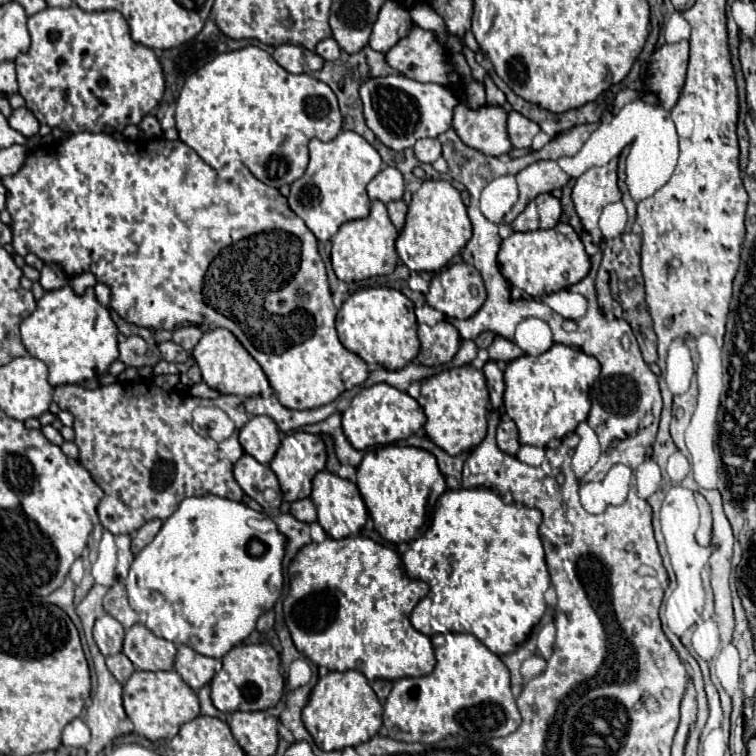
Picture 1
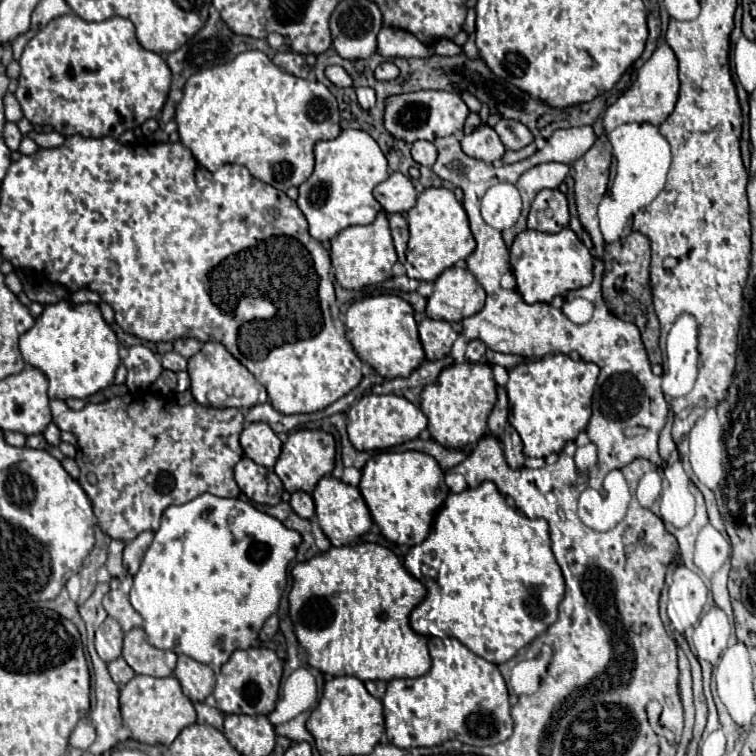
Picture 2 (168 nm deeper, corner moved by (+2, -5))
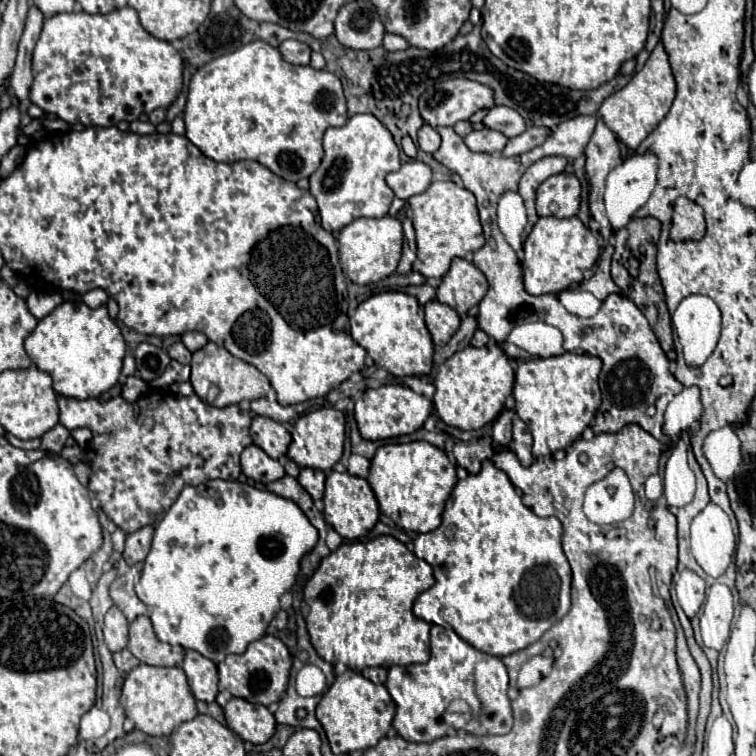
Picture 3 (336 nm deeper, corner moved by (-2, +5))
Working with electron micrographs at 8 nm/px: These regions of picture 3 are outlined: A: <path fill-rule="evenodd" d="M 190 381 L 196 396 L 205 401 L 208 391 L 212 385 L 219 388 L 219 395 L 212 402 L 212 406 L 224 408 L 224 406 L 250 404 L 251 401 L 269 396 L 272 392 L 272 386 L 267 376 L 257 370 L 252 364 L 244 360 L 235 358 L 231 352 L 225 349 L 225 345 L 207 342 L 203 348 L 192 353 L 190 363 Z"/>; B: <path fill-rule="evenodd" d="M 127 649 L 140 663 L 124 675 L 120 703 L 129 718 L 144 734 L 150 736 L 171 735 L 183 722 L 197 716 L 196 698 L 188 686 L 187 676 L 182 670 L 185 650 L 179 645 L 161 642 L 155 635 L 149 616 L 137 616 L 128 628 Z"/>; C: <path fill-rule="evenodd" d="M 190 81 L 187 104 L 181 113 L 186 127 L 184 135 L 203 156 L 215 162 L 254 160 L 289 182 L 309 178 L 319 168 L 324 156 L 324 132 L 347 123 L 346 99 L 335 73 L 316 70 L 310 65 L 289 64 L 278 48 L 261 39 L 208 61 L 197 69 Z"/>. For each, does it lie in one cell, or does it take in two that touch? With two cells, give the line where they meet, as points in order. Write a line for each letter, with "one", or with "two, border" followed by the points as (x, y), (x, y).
A: one
B: two, border (140, 663), (159, 666), (177, 665), (181, 667)
C: one

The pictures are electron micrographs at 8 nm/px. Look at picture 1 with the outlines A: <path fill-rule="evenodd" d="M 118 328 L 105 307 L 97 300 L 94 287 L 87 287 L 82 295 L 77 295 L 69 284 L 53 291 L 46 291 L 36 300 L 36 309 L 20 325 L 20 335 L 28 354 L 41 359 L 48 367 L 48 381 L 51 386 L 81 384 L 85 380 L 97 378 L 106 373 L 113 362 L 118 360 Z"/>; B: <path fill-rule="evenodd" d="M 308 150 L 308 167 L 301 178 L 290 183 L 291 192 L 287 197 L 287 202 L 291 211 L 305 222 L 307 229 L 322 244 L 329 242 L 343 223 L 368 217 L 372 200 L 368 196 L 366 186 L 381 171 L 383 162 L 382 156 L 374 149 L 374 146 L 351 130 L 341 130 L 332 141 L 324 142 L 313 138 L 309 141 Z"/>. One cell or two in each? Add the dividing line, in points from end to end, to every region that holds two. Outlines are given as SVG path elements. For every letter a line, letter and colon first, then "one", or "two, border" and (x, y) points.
A: one
B: one

